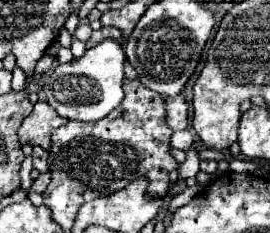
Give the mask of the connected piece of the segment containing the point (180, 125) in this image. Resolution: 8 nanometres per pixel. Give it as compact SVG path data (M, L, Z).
M183 96L165 98L165 112L167 112L167 126L173 132L187 128L187 124L189 124L189 110L187 110L187 102L185 102Z

